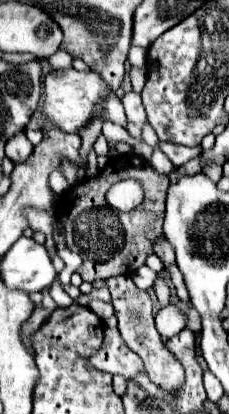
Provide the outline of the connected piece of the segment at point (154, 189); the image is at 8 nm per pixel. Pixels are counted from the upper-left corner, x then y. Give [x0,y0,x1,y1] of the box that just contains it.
[59,154,169,282]

